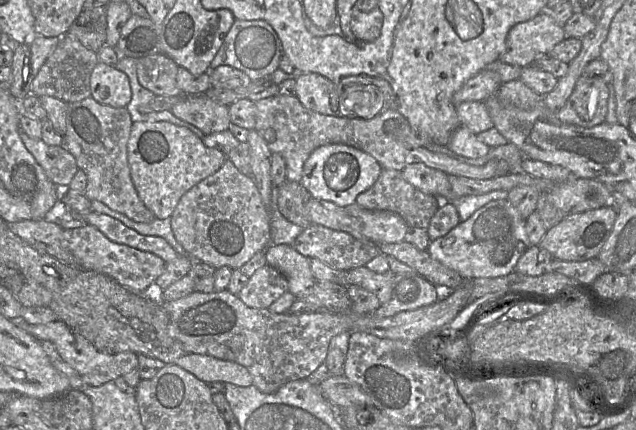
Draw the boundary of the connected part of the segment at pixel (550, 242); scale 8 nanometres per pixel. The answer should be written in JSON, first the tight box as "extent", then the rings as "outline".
{"extent":[538,206,617,261],"outline":[[[611,206],[567,215],[546,232],[538,246],[550,252],[554,259],[561,261],[585,261],[597,258],[610,236],[616,217],[617,211]]]}

